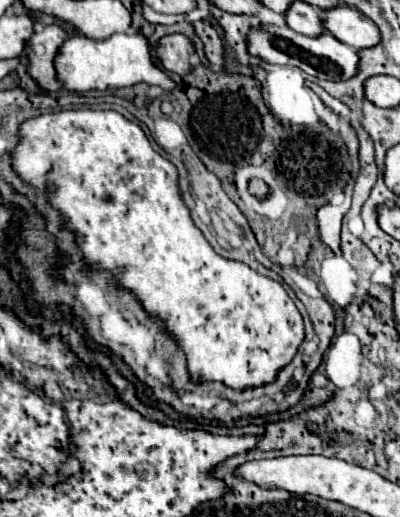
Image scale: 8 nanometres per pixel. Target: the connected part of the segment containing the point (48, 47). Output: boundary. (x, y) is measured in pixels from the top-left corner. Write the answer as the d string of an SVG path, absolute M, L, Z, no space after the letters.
M45 26L39 32L35 32L27 42L29 74L47 92L57 92L63 86L57 78L55 58L65 38L67 38L67 32L61 26Z

